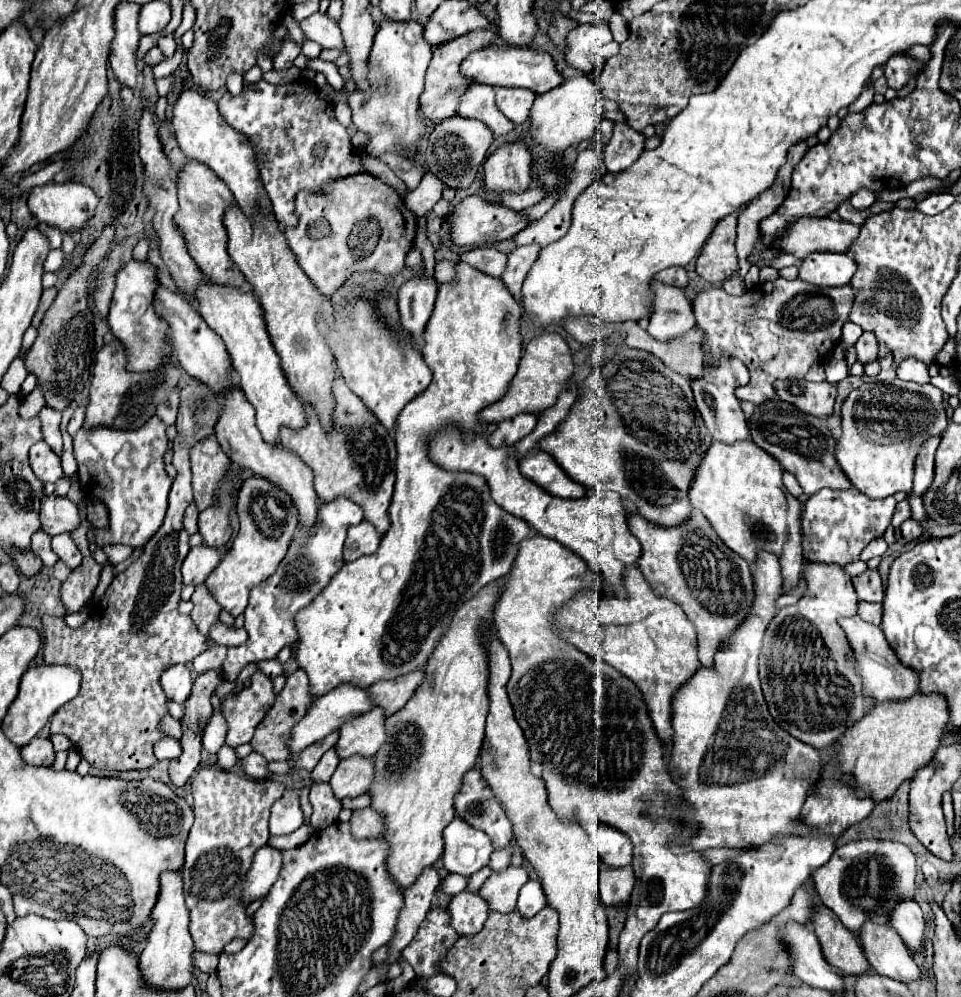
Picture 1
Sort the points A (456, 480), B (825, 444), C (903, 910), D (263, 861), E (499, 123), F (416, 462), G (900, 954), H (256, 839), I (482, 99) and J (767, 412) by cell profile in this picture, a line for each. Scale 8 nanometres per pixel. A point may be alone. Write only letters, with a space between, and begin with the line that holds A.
A F
B J
C
D
E I
G
H

